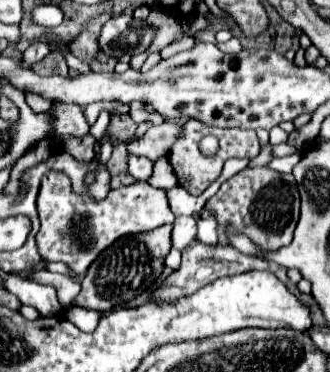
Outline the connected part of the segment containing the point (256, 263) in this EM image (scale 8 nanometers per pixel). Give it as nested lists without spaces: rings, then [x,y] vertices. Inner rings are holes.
[[[193,241],[189,243],[185,249],[183,249],[183,259],[181,259],[181,265],[177,271],[173,271],[163,283],[159,289],[155,289],[151,295],[149,295],[149,301],[153,303],[177,303],[177,299],[185,297],[185,295],[191,295],[195,291],[199,291],[201,287],[209,285],[222,277],[227,275],[239,275],[239,273],[245,273],[245,271],[251,271],[251,269],[271,269],[273,273],[279,275],[279,279],[286,283],[289,287],[289,277],[287,277],[287,269],[281,267],[281,265],[275,265],[271,261],[265,261],[265,259],[257,259],[257,257],[251,257],[251,255],[243,255],[241,251],[237,251],[235,247],[231,245],[205,245],[201,241]]]

